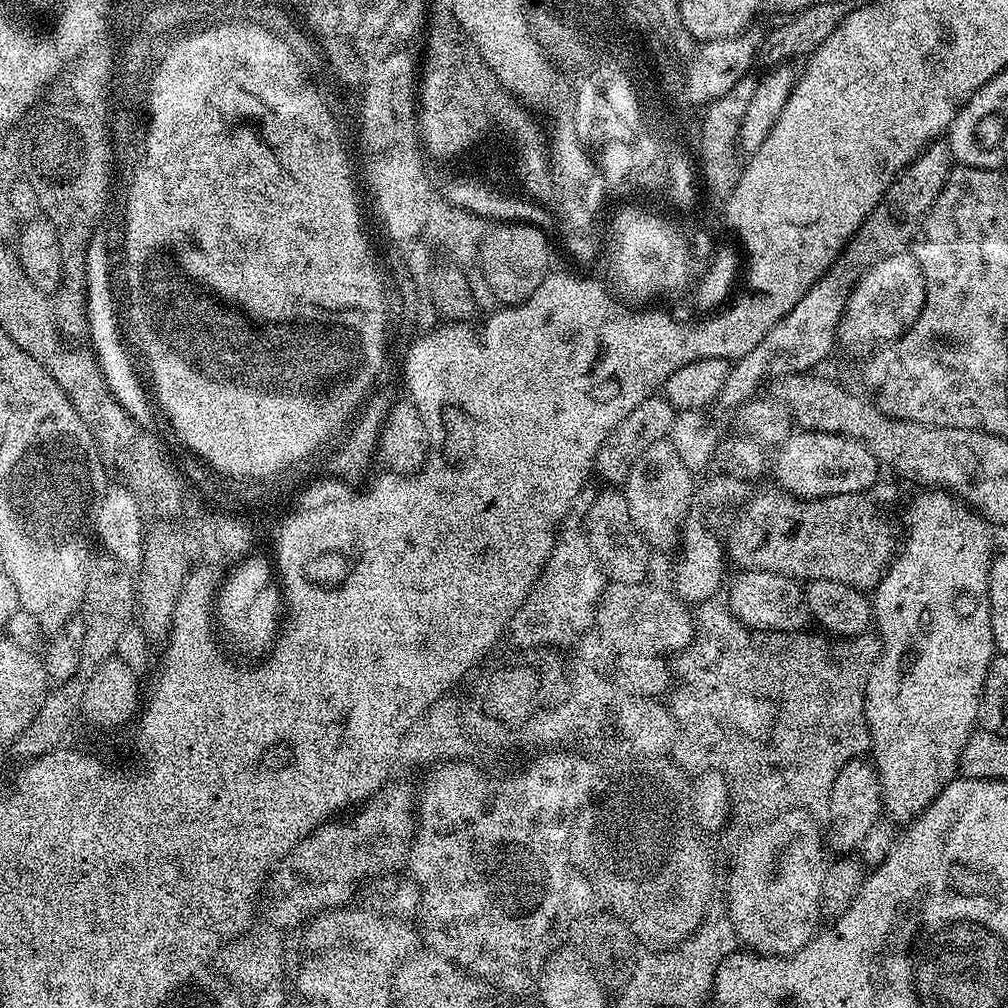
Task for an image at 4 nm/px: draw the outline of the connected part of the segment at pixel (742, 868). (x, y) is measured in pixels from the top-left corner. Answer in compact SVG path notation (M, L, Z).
M803 810L786 812L767 825L761 836L756 836L736 856L732 873L728 876L728 917L734 922L736 935L749 949L762 956L792 956L806 947L818 935L822 921L824 883L829 861L824 860L826 836L816 825L817 817Z

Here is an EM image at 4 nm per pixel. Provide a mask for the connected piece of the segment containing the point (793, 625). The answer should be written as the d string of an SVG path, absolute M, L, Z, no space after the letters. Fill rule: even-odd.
M769 571L741 573L733 582L726 600L732 613L747 628L758 632L799 632L808 626L811 619L803 587L792 577L771 574Z

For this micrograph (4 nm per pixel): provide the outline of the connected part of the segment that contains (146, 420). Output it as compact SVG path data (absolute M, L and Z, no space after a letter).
M102 228L97 229L87 251L87 290L85 298L87 300L88 340L96 355L96 360L99 362L100 369L103 371L103 376L106 378L107 388L114 394L115 400L143 429L152 432L156 430L156 416L152 408L153 401L149 391L147 394L144 390L134 370L122 338L118 308L112 288L110 248L104 231L105 229Z

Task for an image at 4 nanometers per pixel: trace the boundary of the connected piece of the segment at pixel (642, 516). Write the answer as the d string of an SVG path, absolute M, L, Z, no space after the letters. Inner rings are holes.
M667 439L659 440L630 470L624 479L622 491L626 498L626 506L630 506L630 518L634 518L634 526L638 534L648 544L649 549L668 552L681 543L681 532L690 516L690 507L694 504L693 473L682 466L682 458L678 458L678 450Z

